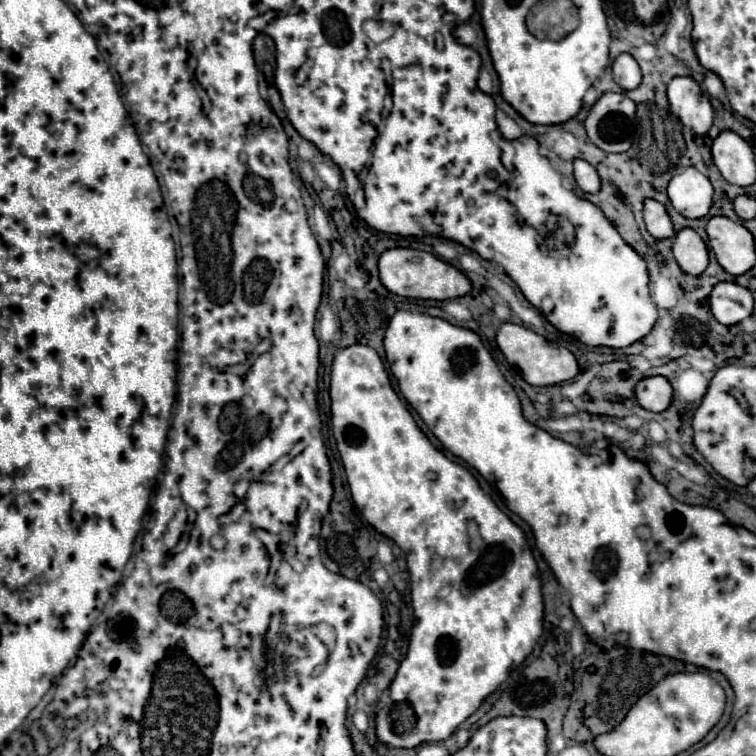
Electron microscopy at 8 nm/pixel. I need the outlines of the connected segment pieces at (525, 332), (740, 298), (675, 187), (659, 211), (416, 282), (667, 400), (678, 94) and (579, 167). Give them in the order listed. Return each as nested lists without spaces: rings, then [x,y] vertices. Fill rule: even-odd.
[[[505,322],[505,324],[501,324],[495,340],[497,340],[499,350],[507,358],[507,362],[517,366],[523,374],[523,380],[533,384],[533,386],[555,386],[555,384],[561,384],[565,380],[571,380],[573,376],[579,374],[577,360],[567,348],[547,342],[543,336],[535,334],[533,330],[529,330],[525,326]]]
[[[719,282],[709,296],[709,304],[715,320],[725,326],[733,326],[753,312],[751,292],[735,282]]]
[[[683,168],[669,182],[669,200],[685,218],[703,218],[709,214],[713,186],[697,168]]]
[[[645,200],[643,218],[645,218],[647,232],[649,232],[653,238],[661,240],[661,238],[669,238],[669,236],[675,234],[667,210],[665,210],[663,204],[659,204],[657,200]]]
[[[411,248],[385,250],[379,256],[379,280],[389,292],[397,296],[423,298],[423,300],[451,300],[451,298],[465,296],[471,290],[471,282],[455,266],[435,258],[433,254],[411,250]]]
[[[649,376],[637,382],[635,398],[637,402],[651,412],[663,412],[671,404],[673,388],[663,376]]]
[[[675,76],[667,84],[669,110],[695,134],[707,134],[713,122],[713,108],[691,76]]]
[[[575,160],[575,182],[583,192],[599,192],[601,188],[597,170],[585,160]]]

